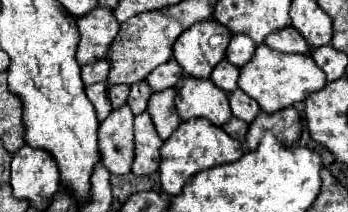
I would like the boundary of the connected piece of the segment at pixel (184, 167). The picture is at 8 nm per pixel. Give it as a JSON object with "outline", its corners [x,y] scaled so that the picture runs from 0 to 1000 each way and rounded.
{"outline":[[[560,557],[560,566],[537,566],[520,575],[514,604],[486,642],[486,660],[468,670],[463,689],[463,783],[457,783],[457,821],[463,821],[463,877],[486,925],[509,925],[520,915],[526,877],[549,849],[549,830],[560,830],[578,802],[629,783],[629,774],[658,774],[675,764],[698,736],[698,660],[710,632],[716,585],[687,566],[687,557],[664,557],[652,585],[641,585],[641,604],[606,585],[601,566],[583,557]]]}

